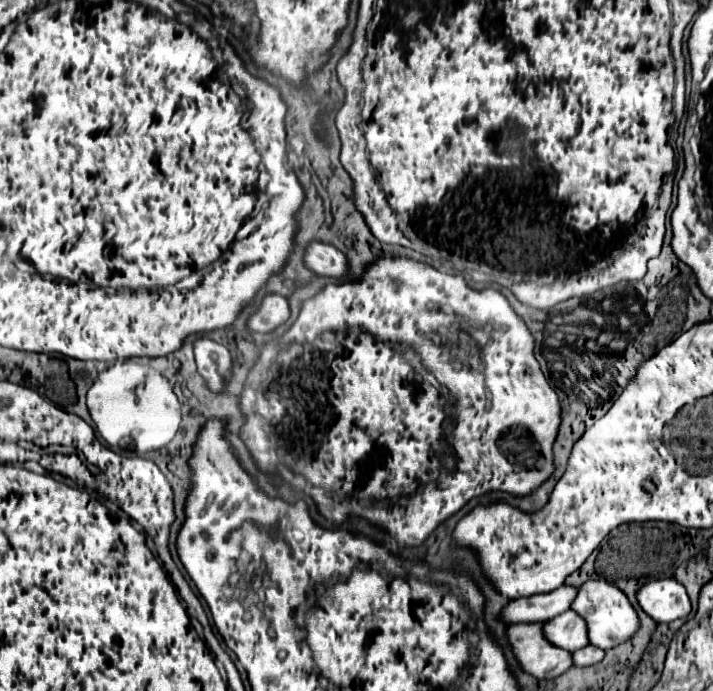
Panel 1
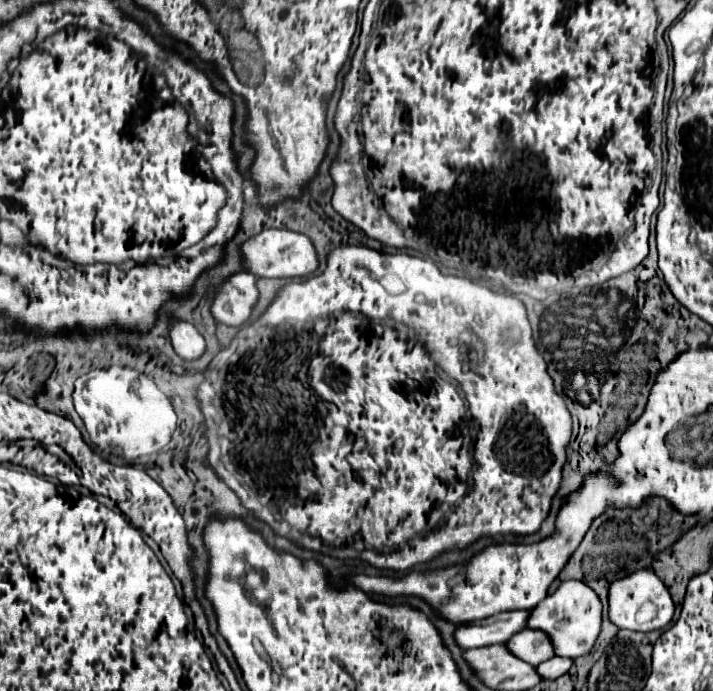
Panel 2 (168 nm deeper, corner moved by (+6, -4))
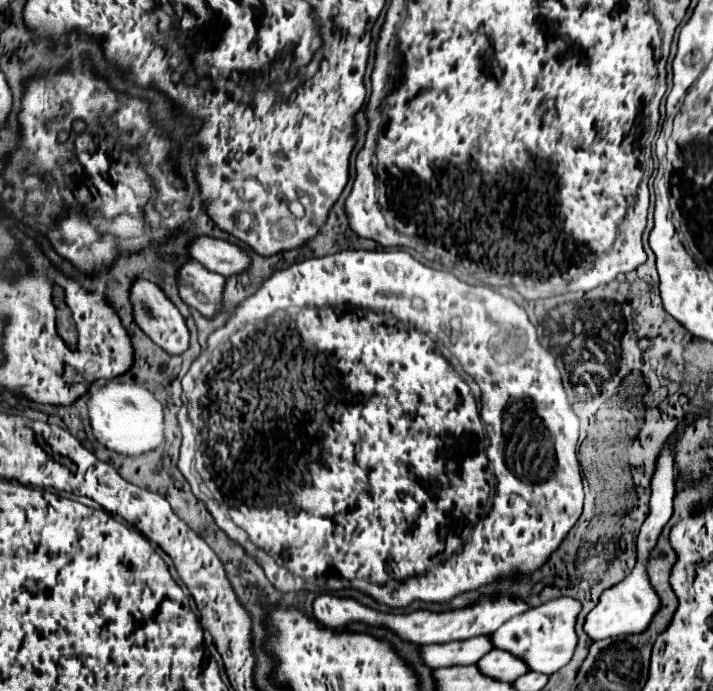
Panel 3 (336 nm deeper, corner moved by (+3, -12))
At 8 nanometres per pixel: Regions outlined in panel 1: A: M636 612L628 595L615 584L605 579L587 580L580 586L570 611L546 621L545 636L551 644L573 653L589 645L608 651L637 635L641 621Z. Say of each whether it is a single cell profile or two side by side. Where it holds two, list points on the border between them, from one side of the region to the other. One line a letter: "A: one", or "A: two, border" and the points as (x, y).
A: two, border (570, 609), (577, 611), (584, 618), (588, 627), (590, 644)

